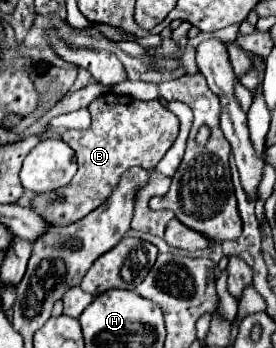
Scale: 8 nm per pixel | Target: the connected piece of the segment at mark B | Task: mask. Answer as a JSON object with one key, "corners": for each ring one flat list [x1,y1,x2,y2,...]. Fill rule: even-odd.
{"corners":[[112,93,96,97,88,111,92,115,92,125,88,131,66,131,62,139,74,149,78,170,74,179,50,193,38,193,30,201,30,209,36,211,44,221,52,225,68,225,86,217,90,211,100,207,110,191,116,187,120,173,128,167,154,167,178,137,180,123,174,113,170,113,158,99,140,101,130,95,118,99]]}

